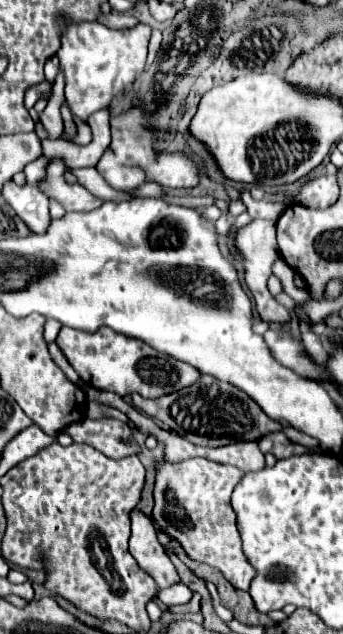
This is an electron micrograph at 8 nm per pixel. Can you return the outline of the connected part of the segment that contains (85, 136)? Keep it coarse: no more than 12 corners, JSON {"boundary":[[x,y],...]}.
{"boundary":[[72,116],[76,124],[76,136],[68,138],[62,132],[62,138],[84,146],[92,140],[90,126],[84,120]]}

